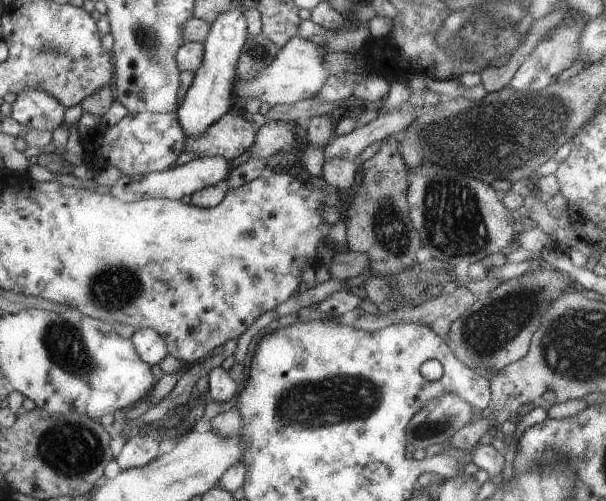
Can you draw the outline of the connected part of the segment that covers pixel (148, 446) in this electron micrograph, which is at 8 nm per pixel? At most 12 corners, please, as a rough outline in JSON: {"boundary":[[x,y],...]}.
{"boundary":[[133,432],[115,461],[121,470],[141,468],[156,456],[158,439]]}

